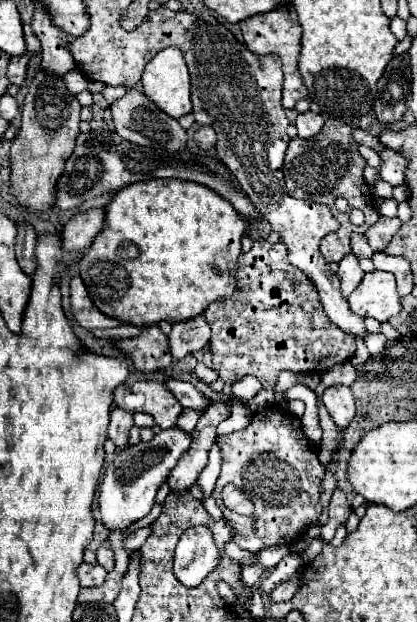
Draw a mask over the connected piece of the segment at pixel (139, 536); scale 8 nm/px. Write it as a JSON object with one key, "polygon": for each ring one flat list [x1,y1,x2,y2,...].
{"polygon":[[151,526,141,528,141,530,135,530,135,532,125,540,125,548,127,548,127,552,131,552,131,548,141,546,149,534,151,534]]}

